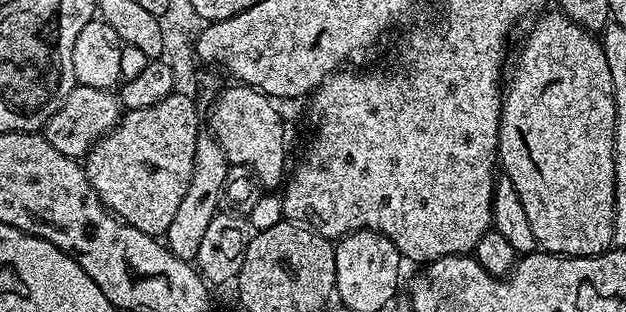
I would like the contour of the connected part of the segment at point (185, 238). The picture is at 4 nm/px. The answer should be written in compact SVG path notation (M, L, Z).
M200 135L189 190L185 190L185 198L181 198L181 206L177 206L177 215L173 218L165 237L167 248L177 258L194 261L197 246L201 246L201 237L205 235L209 222L213 222L215 213L220 211L228 167L227 156L219 145L213 142L210 135Z

